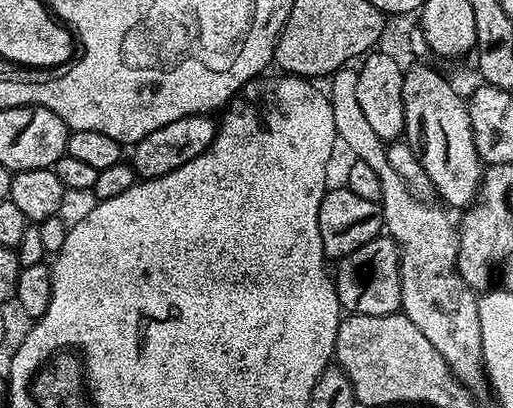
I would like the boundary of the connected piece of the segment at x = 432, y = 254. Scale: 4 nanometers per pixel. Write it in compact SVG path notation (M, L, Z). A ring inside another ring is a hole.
M357 67L338 69L328 80L328 103L332 106L332 122L336 122L338 140L346 143L354 160L366 163L371 170L376 170L376 178L380 178L382 222L385 231L398 243L402 257L401 311L419 328L420 334L436 346L440 358L444 358L454 377L467 388L478 390L484 384L479 297L462 281L458 272L458 229L455 221L450 221L451 213L445 207L433 208L425 204L406 180L392 170L392 162L388 162L386 153L387 145L378 137L376 130L372 130L360 107L356 95L357 81Z

